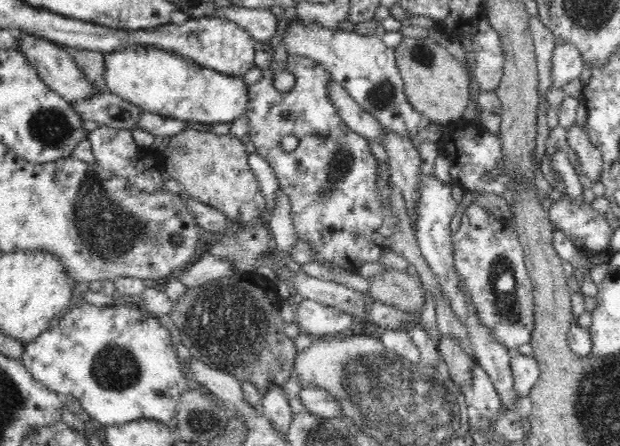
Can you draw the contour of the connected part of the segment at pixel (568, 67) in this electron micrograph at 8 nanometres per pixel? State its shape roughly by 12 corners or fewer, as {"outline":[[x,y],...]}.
{"outline":[[577,47],[554,48],[551,85],[561,88],[580,76],[584,67]]}

